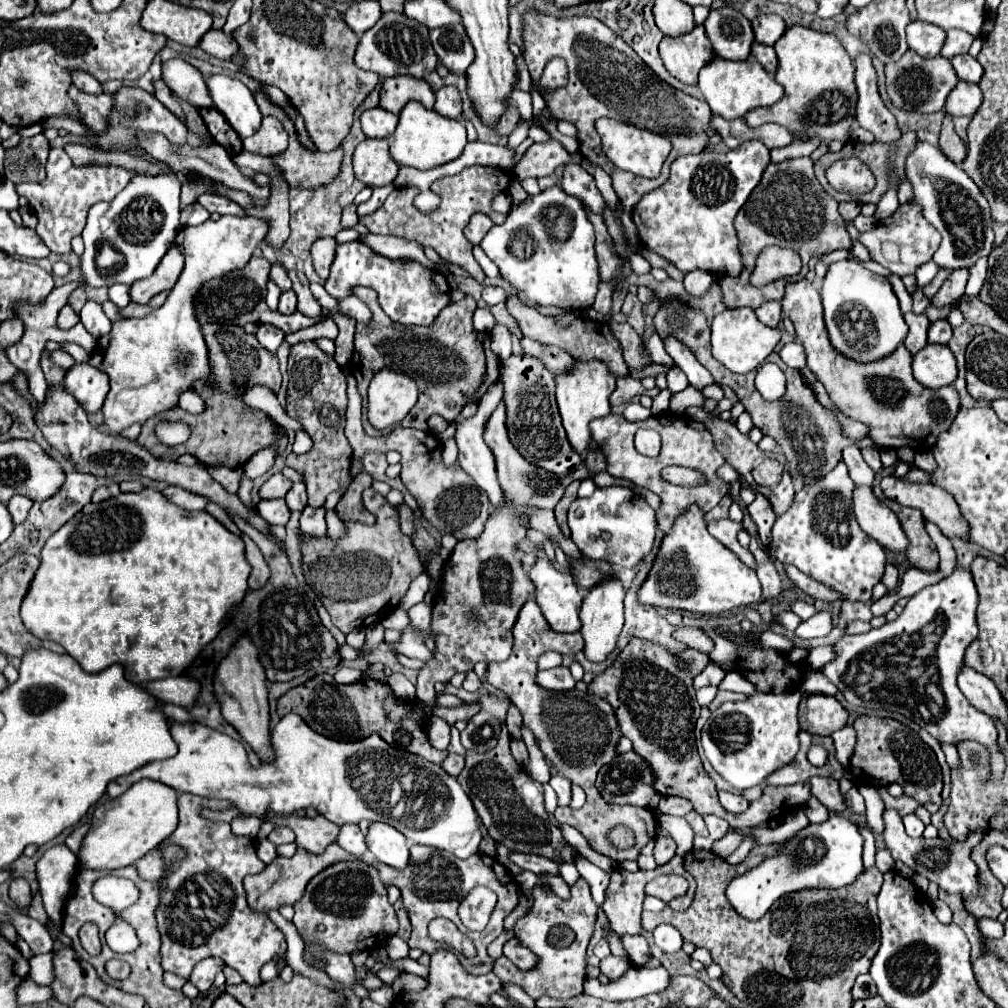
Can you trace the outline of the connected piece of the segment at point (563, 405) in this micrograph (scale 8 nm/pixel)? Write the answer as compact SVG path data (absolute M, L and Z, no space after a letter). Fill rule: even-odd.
M577 359L571 371L555 377L555 383L557 383L555 397L557 397L559 415L563 419L563 427L567 431L569 443L573 445L573 449L577 453L587 451L587 443L591 441L591 431L589 431L591 419L599 419L599 417L605 417L611 413L609 395L615 389L615 381L617 381L617 377L599 359L591 359L591 361L579 361Z

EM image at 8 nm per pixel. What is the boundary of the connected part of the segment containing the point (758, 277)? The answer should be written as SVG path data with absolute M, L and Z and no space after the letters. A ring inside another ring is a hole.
M765 247L755 261L755 269L749 281L755 287L763 287L771 281L797 275L799 271L801 271L801 257L793 249Z

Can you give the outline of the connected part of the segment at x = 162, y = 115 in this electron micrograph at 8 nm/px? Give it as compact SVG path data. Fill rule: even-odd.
M123 87L123 89L119 89L115 93L115 109L111 113L109 131L99 137L99 145L103 149L109 149L113 145L131 145L133 149L137 149L135 133L139 129L163 133L173 145L185 145L187 143L187 127L185 127L185 123L181 123L165 105L161 105L153 95L149 95L147 91L143 91L139 87Z

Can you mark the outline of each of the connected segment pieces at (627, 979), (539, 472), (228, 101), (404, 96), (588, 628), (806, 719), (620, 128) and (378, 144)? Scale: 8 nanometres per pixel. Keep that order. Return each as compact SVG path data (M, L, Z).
M631 967L619 979L601 985L597 979L585 981L585 993L605 999L605 1001L627 1001L637 999L647 993L659 993L667 987L669 973L665 967Z
M501 401L497 405L497 409L493 411L493 415L487 421L485 427L485 443L491 447L495 461L497 461L497 475L499 475L499 483L503 485L507 497L511 497L511 501L515 501L515 505L519 505L519 509L523 509L525 517L527 517L527 507L539 507L539 509L553 509L559 499L565 493L565 487L577 477L577 473L573 473L571 477L555 477L553 473L547 473L535 465L531 465L529 461L525 461L519 451L511 445L509 437L507 437L507 425L505 425L505 403Z
M211 75L207 81L215 109L219 109L239 137L249 137L261 127L261 113L247 85L227 75Z
M391 77L383 81L381 87L381 101L379 107L389 111L389 113L399 113L407 101L419 101L427 109L433 109L435 103L435 93L431 85L425 79L415 79L415 77Z
M615 577L615 581L603 581L595 589L591 589L583 601L583 607L581 607L581 635L585 639L583 653L593 663L605 661L607 655L617 645L617 637L623 629L623 597L625 597L623 585Z
M803 695L799 705L799 725L813 735L831 735L847 723L845 707L829 695Z
M607 117L599 119L595 123L595 127L597 127L597 133L601 135L601 141L603 141L603 153L609 157L611 163L615 163L623 171L631 171L641 177L659 177L661 165L671 151L669 137L657 135L647 129L639 129L639 127L625 123L625 121L607 119Z
M365 139L363 143L359 143L353 153L353 167L355 167L355 177L369 187L381 187L383 183L387 183L387 185L393 183L393 179L397 177L397 171L399 171L399 165L389 155L387 139Z

